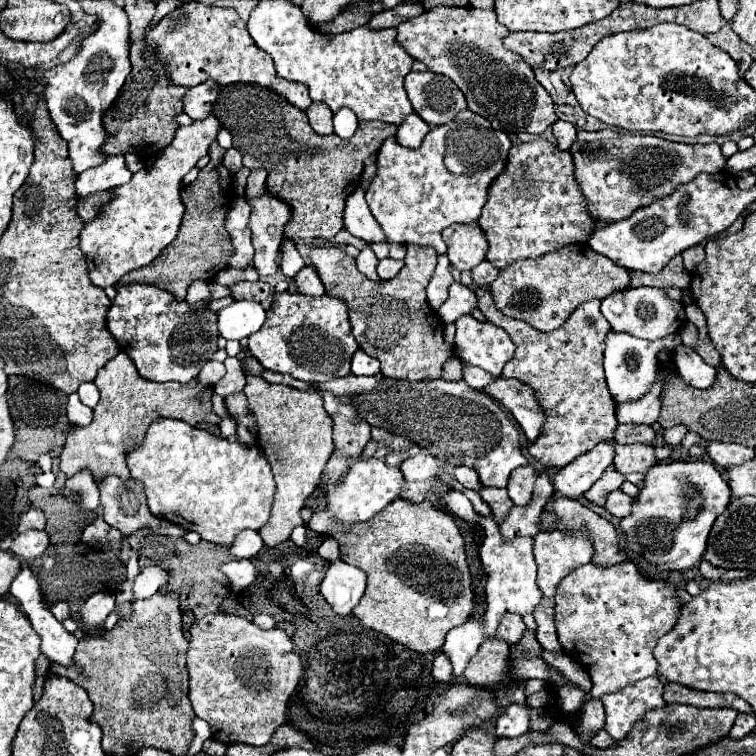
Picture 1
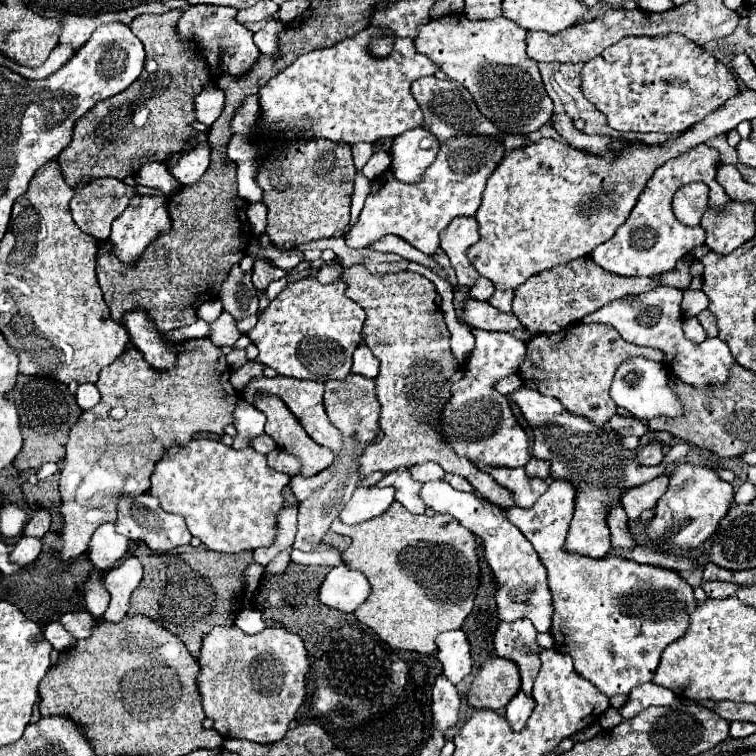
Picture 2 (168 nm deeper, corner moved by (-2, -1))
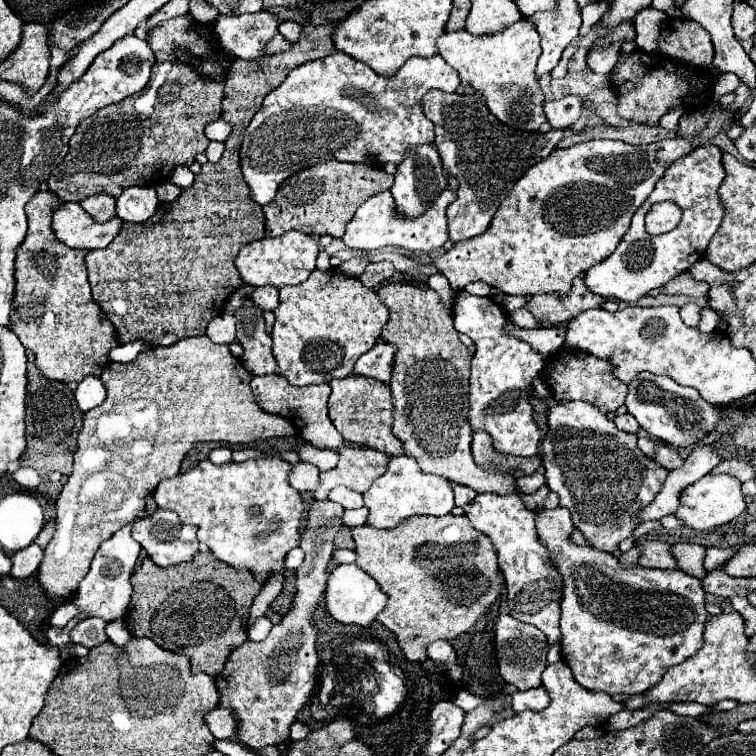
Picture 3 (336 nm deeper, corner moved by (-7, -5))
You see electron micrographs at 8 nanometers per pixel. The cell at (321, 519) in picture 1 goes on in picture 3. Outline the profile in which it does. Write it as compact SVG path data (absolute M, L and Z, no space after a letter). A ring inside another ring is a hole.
M445 514L445 516L439 516L439 518L435 518L435 516L411 516L411 518L407 518L407 520L403 520L399 526L395 526L395 528L389 528L389 530L377 530L377 528L371 528L371 526L361 526L361 528L353 528L351 530L353 532L353 540L355 540L355 552L357 552L357 560L355 560L355 564L363 570L363 572L367 572L371 578L375 578L377 580L377 584L381 586L381 590L387 594L387 604L385 604L385 608L383 608L383 612L377 616L377 622L381 622L383 626L387 626L393 634L395 634L395 638L397 638L397 642L399 642L399 648L403 650L403 654L405 654L405 658L407 660L415 660L415 662L421 662L421 660L427 660L427 646L431 644L431 642L435 642L435 640L451 640L451 638L457 638L459 634L463 634L463 632L467 632L473 624L475 624L475 620L497 600L497 596L501 594L501 588L503 588L503 578L499 576L499 568L497 568L497 552L495 552L495 548L491 546L491 540L485 536L485 534L481 534L481 532L477 532L471 524L469 524L469 520L465 518L465 516L453 516L453 514Z

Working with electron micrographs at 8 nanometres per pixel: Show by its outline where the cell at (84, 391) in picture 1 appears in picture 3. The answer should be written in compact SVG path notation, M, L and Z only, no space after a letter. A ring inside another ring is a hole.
M87 376L75 390L75 400L77 400L77 406L87 412L99 404L103 404L105 400L105 386L101 382L101 378L95 378L95 376Z

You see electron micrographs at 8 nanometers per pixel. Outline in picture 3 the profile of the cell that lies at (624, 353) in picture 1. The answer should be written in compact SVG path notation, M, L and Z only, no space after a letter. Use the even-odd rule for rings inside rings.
M639 372L639 376L635 376L635 380L631 380L627 388L629 388L629 394L625 398L627 412L633 414L641 428L647 430L653 438L659 438L671 444L673 448L697 444L699 440L703 440L705 434L709 434L715 428L715 422L719 420L717 406L705 402L695 388L681 388L669 376Z

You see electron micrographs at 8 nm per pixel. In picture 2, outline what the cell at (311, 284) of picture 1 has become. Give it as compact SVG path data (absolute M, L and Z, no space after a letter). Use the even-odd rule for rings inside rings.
M326 264L326 266L322 266L320 268L320 272L318 272L318 280L322 282L322 284L330 284L330 282L334 282L334 280L338 280L340 276L342 276L342 264Z

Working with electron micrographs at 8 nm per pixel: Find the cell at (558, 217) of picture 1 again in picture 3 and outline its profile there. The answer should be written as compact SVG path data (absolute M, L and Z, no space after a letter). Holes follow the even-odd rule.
M715 102L715 110L711 112L707 126L697 136L677 136L673 140L661 140L647 146L631 146L619 140L589 140L571 148L555 148L545 160L533 164L513 184L507 198L499 204L487 232L457 242L451 250L435 260L435 268L449 280L453 292L463 290L469 282L481 280L511 296L533 296L547 292L567 294L573 278L579 272L587 272L593 264L605 260L617 248L631 224L633 214L649 198L653 186L665 174L665 170L681 156L705 146L707 140L723 132L725 122L735 122L739 112L741 108L729 110ZM617 174L625 174L625 180L621 180Z

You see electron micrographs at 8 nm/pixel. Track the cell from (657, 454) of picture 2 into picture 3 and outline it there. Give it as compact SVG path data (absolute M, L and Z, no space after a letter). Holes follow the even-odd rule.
M661 444L655 448L655 458L653 458L657 464L661 464L663 468L667 470L673 470L673 468L679 468L683 464L681 456L677 454L675 448L667 448L667 444Z

